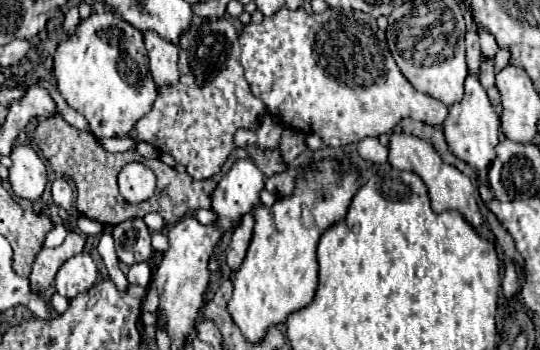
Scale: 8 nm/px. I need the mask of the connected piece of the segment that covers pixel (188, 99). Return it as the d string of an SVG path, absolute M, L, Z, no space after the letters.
M225 17L221 19L197 19L191 29L181 37L179 43L179 69L181 79L173 87L163 87L153 109L143 115L137 125L137 139L151 143L161 153L169 153L181 163L193 179L209 179L221 171L221 165L233 151L233 135L237 129L253 129L259 123L259 117L265 115L265 105L261 99L253 97L249 85L243 75L243 67L239 63L241 45L239 31Z

